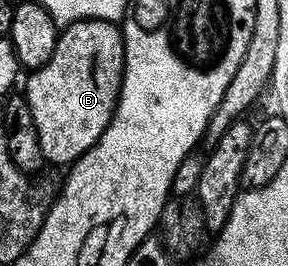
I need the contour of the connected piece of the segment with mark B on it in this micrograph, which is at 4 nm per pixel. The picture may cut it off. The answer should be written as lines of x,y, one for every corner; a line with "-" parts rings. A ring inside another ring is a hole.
87,19
66,25
58,32
51,59
28,74
29,82
23,90
24,99
31,107
31,116
35,118
35,127
39,127
39,147
43,147
43,155
50,166
72,165
97,142
103,131
107,131
107,123
111,123
121,97
124,70
125,37
121,34
120,24

